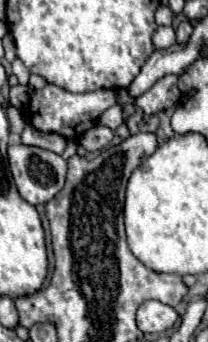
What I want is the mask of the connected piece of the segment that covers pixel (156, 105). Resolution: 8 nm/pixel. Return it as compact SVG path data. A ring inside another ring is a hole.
M176 75L162 77L160 81L156 81L156 85L152 89L148 89L148 93L142 93L140 97L128 97L128 89L118 93L118 103L136 105L136 109L144 113L142 115L144 123L148 123L152 115L162 113L168 107L174 107L178 101L180 101L180 89L178 89Z

